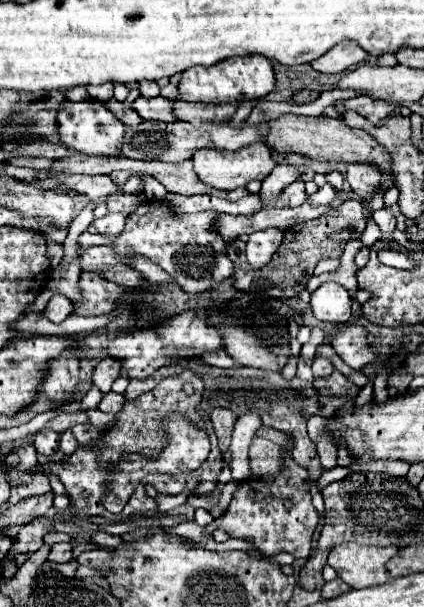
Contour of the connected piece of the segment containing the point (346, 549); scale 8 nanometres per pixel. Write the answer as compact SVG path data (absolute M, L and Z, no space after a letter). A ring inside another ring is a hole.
M340 543L328 555L328 565L336 569L338 577L348 583L352 589L364 589L370 585L386 583L390 573L386 571L386 561L398 553L396 547L368 547L360 543Z

